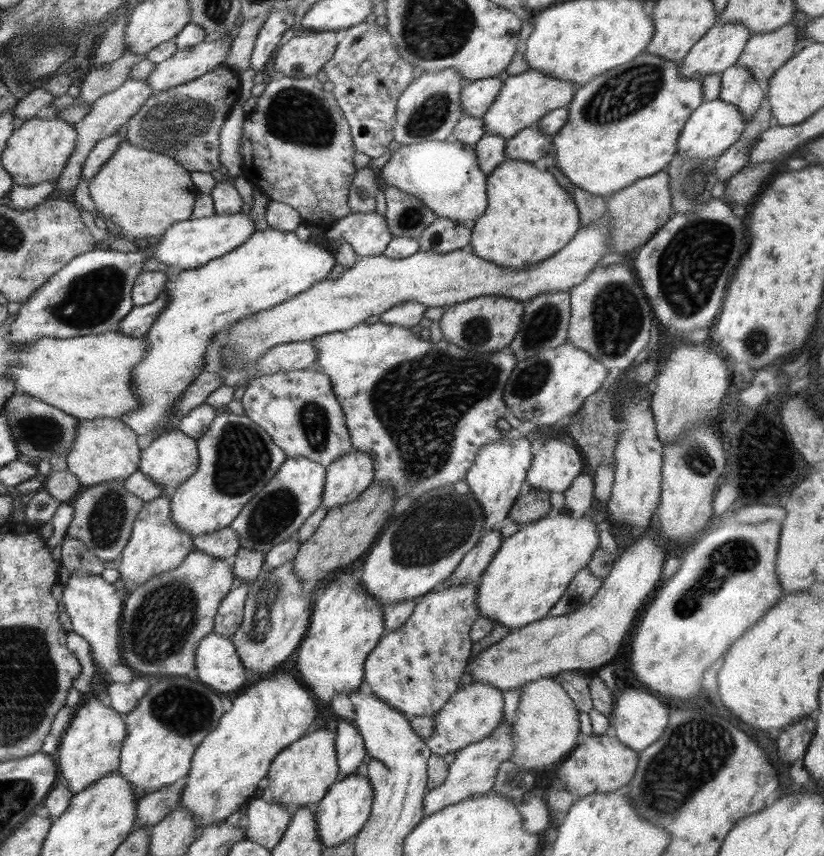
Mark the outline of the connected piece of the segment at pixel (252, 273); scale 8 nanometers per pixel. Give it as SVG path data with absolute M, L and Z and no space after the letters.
M268 227L266 230L256 229L250 239L220 258L213 258L195 269L183 270L175 275L168 274L164 287L167 303L164 310L161 310L155 318L156 322L152 324L151 330L145 335L148 350L144 360L138 362L131 373L132 389L138 395L142 406L119 419L125 422L137 436L148 436L153 430L161 430L167 414L173 410L172 405L202 371L204 355L212 341L228 337L230 328L234 327L241 318L282 304L289 298L308 290L316 282L324 280L336 263L334 251L319 242L316 237L302 241L292 231L279 231Z

